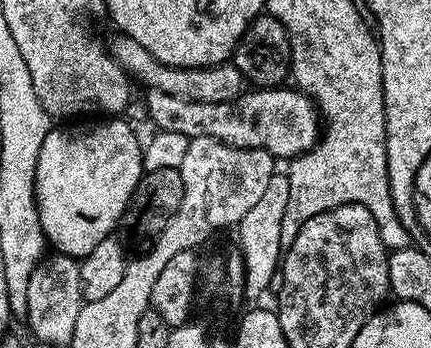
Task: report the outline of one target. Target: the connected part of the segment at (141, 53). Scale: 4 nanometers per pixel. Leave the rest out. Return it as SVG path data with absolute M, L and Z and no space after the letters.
M116 36L112 46L110 42L112 59L123 68L133 79L136 78L148 90L166 92L166 96L182 96L182 100L194 100L202 104L222 104L233 102L246 90L246 75L239 65L231 61L223 62L217 66L199 66L198 68L178 68L170 64L161 64L138 40Z

